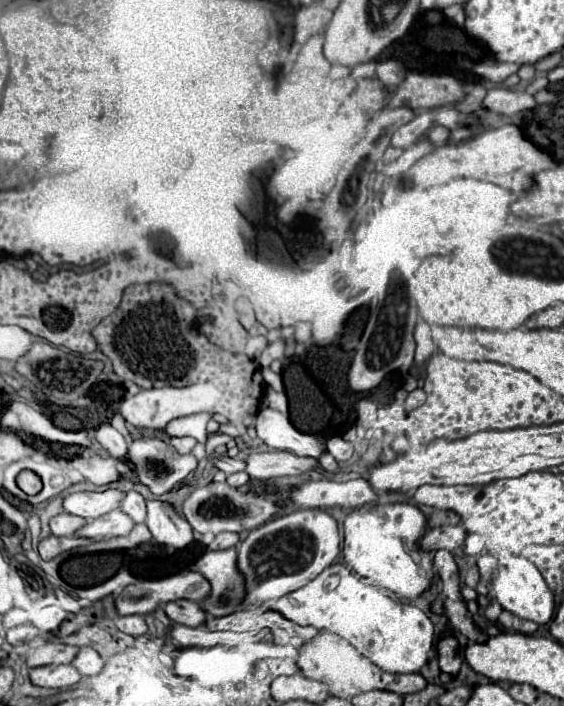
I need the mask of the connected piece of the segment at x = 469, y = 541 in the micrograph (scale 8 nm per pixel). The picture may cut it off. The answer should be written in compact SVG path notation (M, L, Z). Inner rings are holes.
M468 535L462 551L464 551L466 555L478 555L478 553L482 551L482 547L484 547L484 541L482 541L480 535Z

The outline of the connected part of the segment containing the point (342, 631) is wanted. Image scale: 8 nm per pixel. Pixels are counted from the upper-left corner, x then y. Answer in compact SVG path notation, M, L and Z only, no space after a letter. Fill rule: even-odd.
M334 563L326 567L314 581L290 593L290 617L298 625L314 625L328 629L346 643L354 645L382 671L390 673L418 673L428 665L428 653L434 645L434 625L430 617L418 607L390 607L394 599L384 595L374 585L362 583L346 565Z

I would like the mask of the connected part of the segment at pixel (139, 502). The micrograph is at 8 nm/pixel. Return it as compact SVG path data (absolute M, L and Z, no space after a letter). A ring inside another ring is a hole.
M136 491L126 493L126 499L122 501L122 509L134 519L134 523L144 523L144 519L146 519L146 499L140 493L136 493Z

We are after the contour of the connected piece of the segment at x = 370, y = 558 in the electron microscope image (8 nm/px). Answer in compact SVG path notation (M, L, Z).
M410 503L388 505L364 505L354 509L344 519L344 561L360 577L370 579L374 585L384 587L400 597L416 599L428 587L430 581L422 577L420 565L414 561L414 553L420 551L418 541L426 531L424 513Z

